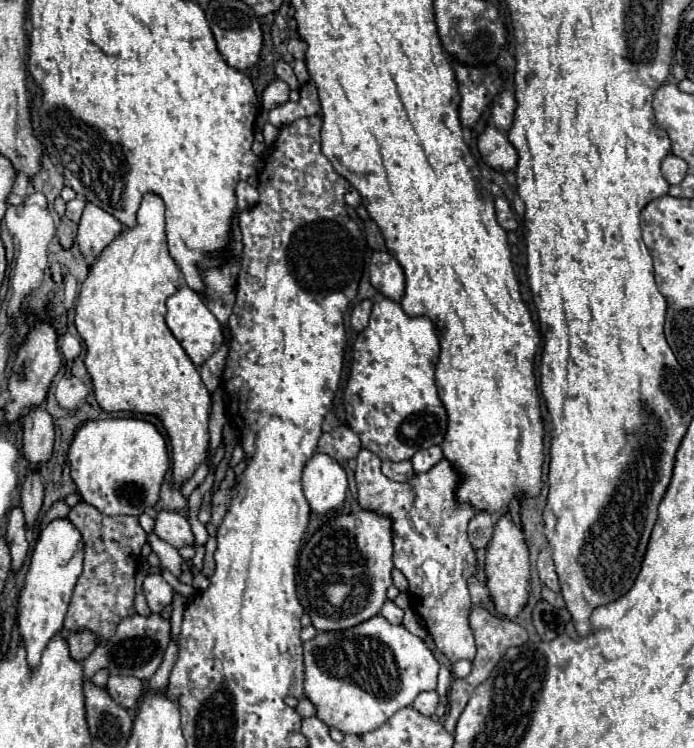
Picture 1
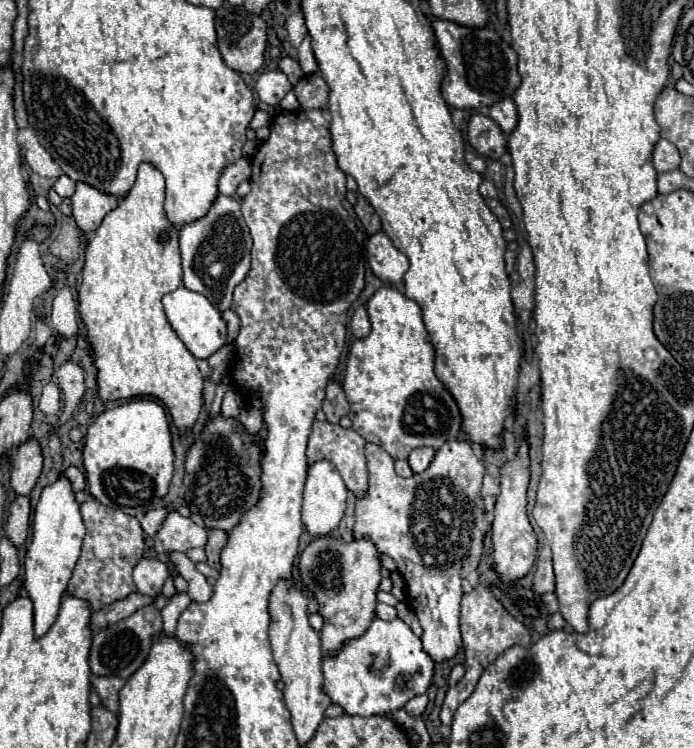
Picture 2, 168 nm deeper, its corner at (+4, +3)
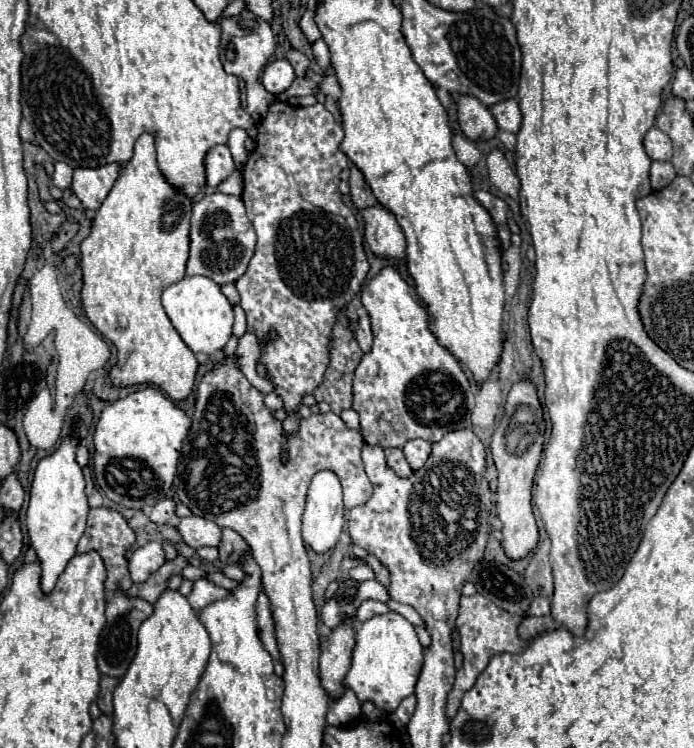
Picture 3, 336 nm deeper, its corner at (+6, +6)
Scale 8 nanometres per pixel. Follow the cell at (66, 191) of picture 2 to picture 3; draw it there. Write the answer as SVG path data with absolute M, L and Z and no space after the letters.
M57 162L55 164L55 174L53 174L53 184L61 190L71 186L71 178L73 178L73 170L69 166L65 166L65 162Z

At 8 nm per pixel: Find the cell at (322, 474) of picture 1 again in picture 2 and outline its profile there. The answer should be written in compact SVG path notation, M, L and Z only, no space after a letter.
M317 461L309 467L307 471L307 481L305 481L305 493L303 493L303 525L307 527L309 535L313 537L325 537L331 535L343 515L345 515L345 499L347 499L347 487L335 469L333 463L329 461Z

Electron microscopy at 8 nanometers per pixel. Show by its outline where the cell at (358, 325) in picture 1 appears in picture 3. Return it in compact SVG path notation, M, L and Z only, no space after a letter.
M363 314L359 316L359 324L357 324L357 330L355 330L355 340L359 344L359 348L363 352L367 352L371 348L371 342L373 342L373 336L371 336L371 328L369 328L369 316Z

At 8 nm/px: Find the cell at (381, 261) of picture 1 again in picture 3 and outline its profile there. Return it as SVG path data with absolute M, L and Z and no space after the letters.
M383 206L363 210L365 220L365 242L375 256L403 260L405 258L405 236L395 216Z

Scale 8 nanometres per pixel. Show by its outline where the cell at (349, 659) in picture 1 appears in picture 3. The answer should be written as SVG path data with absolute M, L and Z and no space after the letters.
M397 612L373 616L357 626L357 644L351 656L351 668L343 678L343 686L353 690L359 702L371 700L381 710L395 710L403 698L415 692L415 684L423 666L423 646L411 622Z

